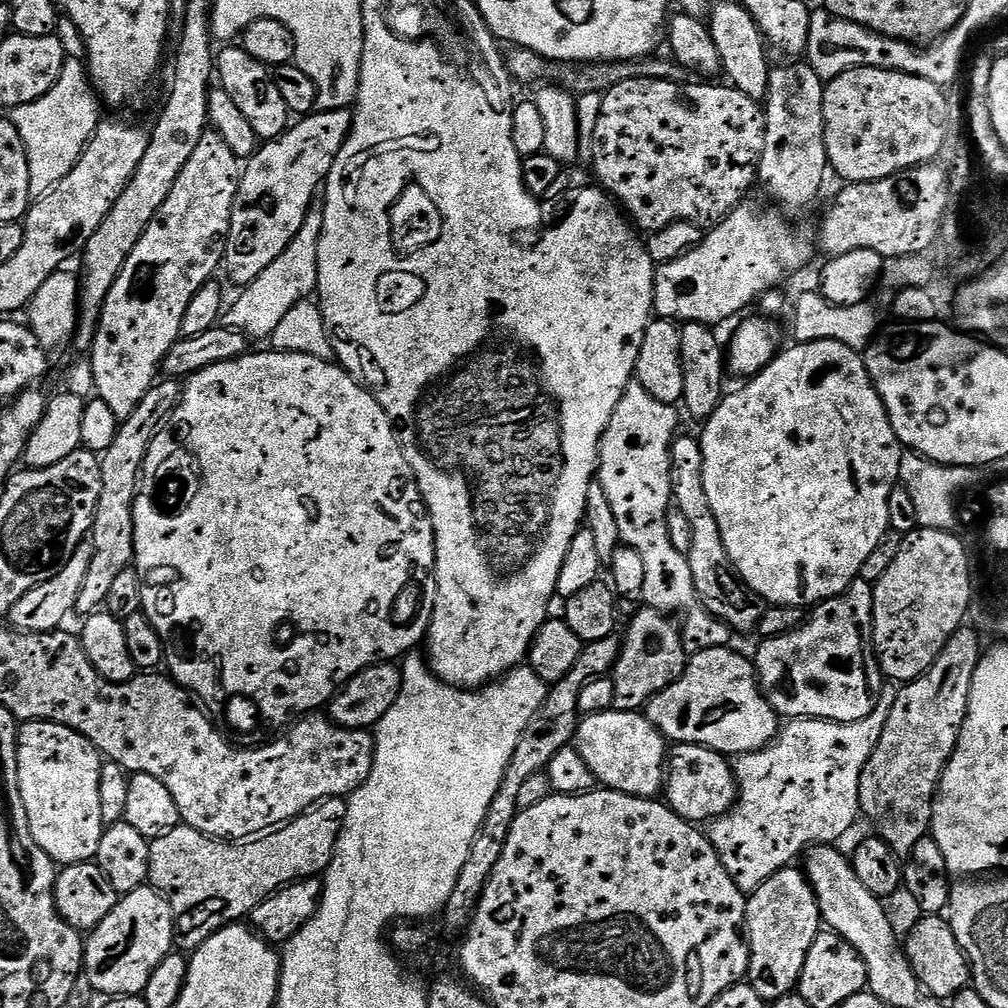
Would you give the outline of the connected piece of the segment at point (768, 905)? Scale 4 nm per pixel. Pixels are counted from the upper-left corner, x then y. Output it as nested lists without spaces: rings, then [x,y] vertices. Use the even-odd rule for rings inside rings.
[[[799,867],[778,870],[747,897],[744,915],[748,941],[747,983],[769,1002],[797,991],[806,954],[822,930],[820,907],[807,875]]]

